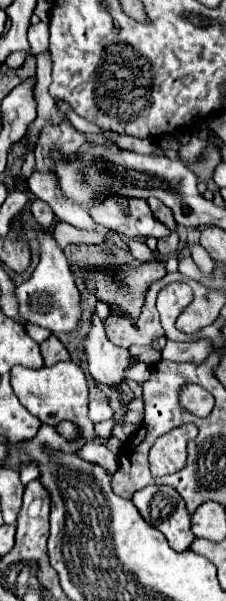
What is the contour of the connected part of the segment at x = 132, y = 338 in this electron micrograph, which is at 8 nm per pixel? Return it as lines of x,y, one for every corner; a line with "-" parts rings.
173,272
173,274
165,274
161,280
153,282
147,292
145,292
145,304
143,304
143,310
141,310
141,316
137,318
137,324
131,324
129,318
123,318
121,314
115,314
111,312
105,320
105,334
107,338
121,346
121,348
131,348
135,344
139,346
149,346
153,340
165,336
165,330
163,326
159,324
159,312
155,308
155,298
159,294
159,290
165,286
165,284
171,284
171,282
183,282
185,276
179,274
179,272

